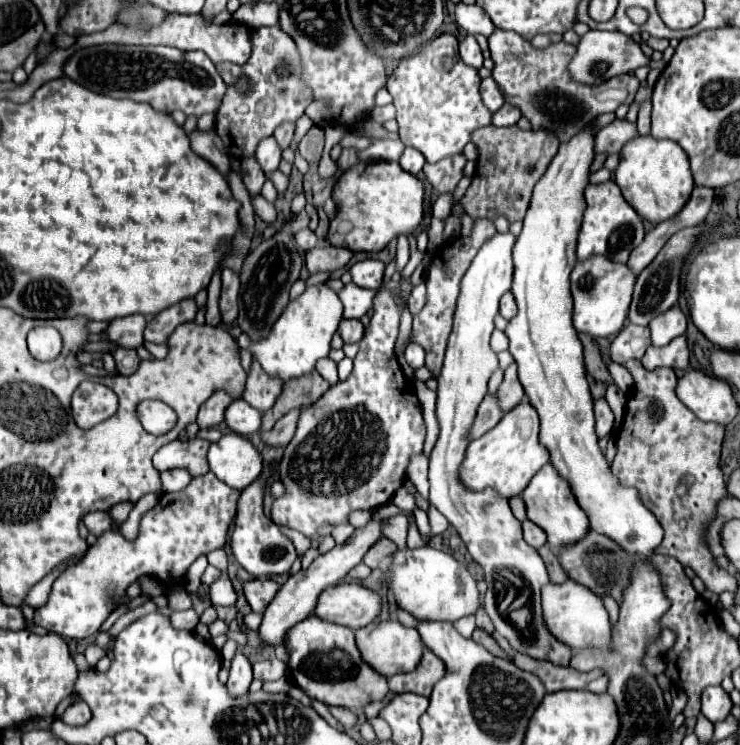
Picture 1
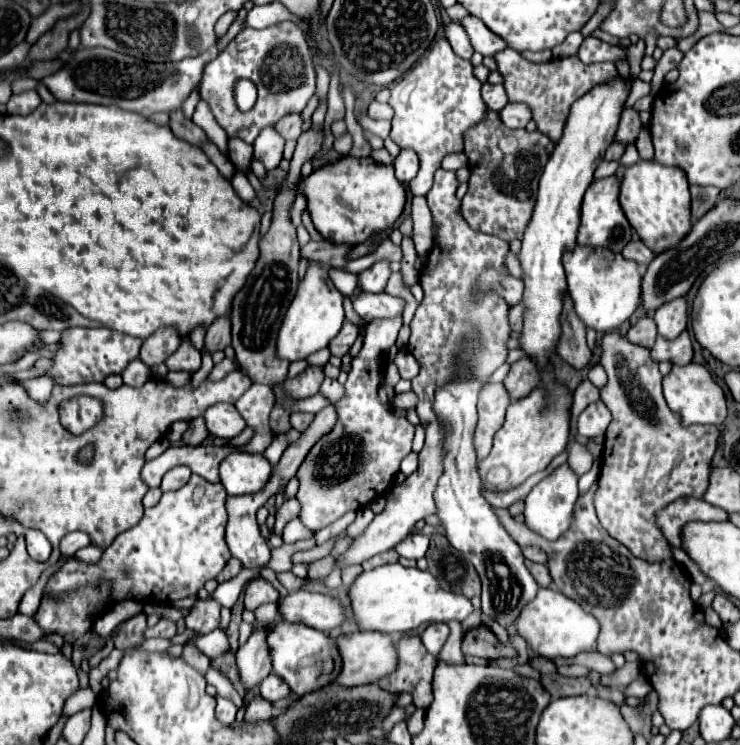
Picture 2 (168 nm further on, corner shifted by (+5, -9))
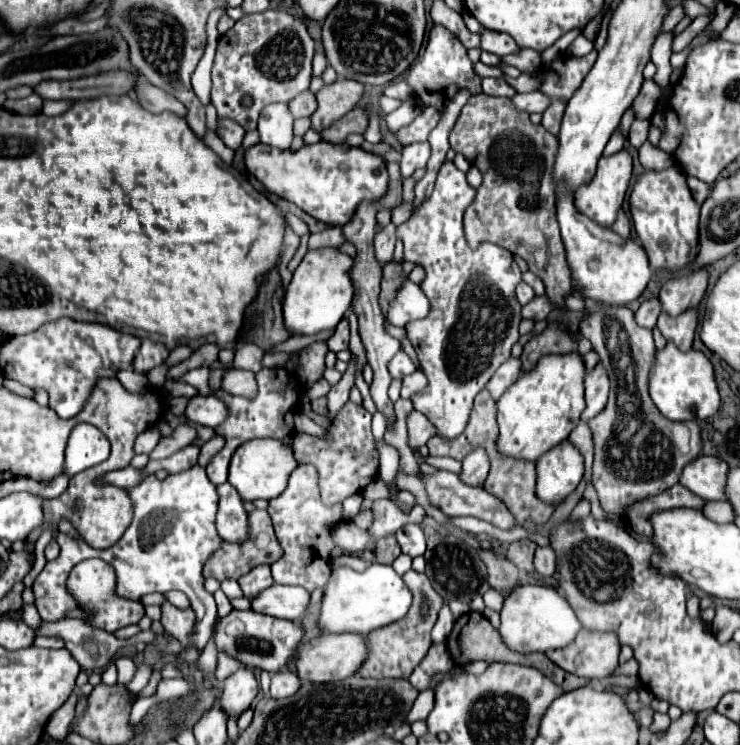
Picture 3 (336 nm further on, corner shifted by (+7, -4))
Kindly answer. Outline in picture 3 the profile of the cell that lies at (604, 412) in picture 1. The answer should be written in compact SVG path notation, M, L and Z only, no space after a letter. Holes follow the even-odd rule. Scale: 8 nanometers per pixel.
M598 364L592 372L588 372L588 376L584 378L584 388L586 388L586 410L582 412L580 420L588 422L590 418L598 416L604 410L608 400L610 382L602 364Z

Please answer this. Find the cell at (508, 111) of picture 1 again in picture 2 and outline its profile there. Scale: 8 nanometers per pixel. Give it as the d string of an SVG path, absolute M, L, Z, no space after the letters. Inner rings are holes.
M508 103L500 111L500 117L502 117L502 121L504 121L506 127L518 129L518 127L526 127L528 125L528 121L532 119L532 111L524 103Z

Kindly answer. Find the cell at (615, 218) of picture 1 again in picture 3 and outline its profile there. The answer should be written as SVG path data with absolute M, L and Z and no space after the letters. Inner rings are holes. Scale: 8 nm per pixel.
M620 150L618 154L608 156L608 158L600 158L598 170L596 170L592 182L578 188L578 192L574 194L574 206L578 208L580 214L588 216L596 224L610 228L618 218L618 210L622 208L630 176L632 176L632 158L626 150Z

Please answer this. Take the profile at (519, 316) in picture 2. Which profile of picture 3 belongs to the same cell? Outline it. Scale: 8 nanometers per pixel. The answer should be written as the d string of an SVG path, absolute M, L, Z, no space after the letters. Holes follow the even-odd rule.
M536 296L526 306L522 306L522 318L524 320L538 322L538 320L544 320L550 312L552 312L552 306L550 306L550 302L548 302L546 296Z

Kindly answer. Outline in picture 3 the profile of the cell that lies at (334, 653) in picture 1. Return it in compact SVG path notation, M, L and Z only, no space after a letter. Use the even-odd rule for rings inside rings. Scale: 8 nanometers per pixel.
M232 610L228 616L220 618L216 630L218 650L234 656L238 662L260 668L266 672L280 672L288 666L292 658L296 658L296 650L300 648L304 638L304 628L292 620L270 618L266 614L258 614L254 610Z

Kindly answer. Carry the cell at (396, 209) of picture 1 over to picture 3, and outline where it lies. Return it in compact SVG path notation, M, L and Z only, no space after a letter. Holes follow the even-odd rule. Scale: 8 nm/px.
M320 140L312 146L302 146L298 152L278 150L256 144L246 150L246 168L272 194L296 204L312 218L328 226L344 226L360 202L378 202L388 192L388 170L380 156L352 148L348 144L330 144Z

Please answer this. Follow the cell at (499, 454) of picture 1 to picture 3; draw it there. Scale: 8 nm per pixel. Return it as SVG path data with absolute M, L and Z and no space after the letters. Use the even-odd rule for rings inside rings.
M576 352L562 354L562 356L546 356L538 362L538 368L530 370L528 374L522 374L508 390L502 394L498 402L498 438L496 438L496 450L514 460L526 460L526 462L538 462L542 454L546 454L550 448L558 446L560 442L568 440L574 426L580 422L580 414L584 410L584 362Z

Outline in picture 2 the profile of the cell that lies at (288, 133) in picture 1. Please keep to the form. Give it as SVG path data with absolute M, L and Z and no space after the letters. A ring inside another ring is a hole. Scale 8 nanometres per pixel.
M292 113L286 115L284 119L280 119L280 123L276 123L276 129L280 131L280 135L284 135L284 139L298 139L302 133L302 115L300 113Z

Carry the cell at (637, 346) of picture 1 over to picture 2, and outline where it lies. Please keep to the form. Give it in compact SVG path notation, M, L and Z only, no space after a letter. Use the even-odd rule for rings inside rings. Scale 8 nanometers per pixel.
M642 317L638 319L636 325L632 325L632 329L628 331L628 339L632 339L632 343L640 343L642 347L652 347L652 343L656 341L656 323L652 317Z

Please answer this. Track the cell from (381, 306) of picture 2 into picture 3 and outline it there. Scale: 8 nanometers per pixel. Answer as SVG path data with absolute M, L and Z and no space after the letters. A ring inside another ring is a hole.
M406 280L402 290L398 290L398 294L394 294L394 302L390 302L390 310L388 310L386 318L394 326L406 326L406 322L410 322L410 320L424 318L428 314L428 310L430 310L430 302L424 296L424 292L420 290L420 286Z

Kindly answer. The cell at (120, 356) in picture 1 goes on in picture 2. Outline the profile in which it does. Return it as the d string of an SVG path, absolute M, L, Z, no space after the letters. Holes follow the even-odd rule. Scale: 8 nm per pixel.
M134 359L134 361L122 371L122 379L124 379L124 383L130 385L130 387L140 387L140 385L144 385L150 377L152 377L152 371L150 371L144 363L140 363L140 359Z

